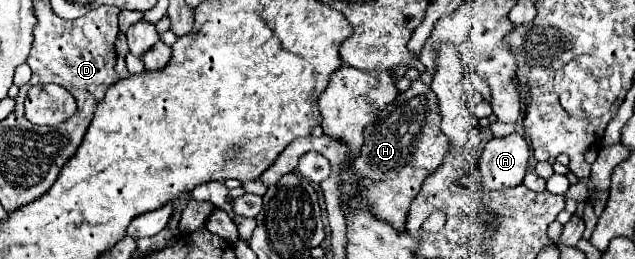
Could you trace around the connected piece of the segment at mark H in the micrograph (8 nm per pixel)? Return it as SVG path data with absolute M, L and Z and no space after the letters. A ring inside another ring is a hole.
M414 80L406 92L400 92L386 110L364 130L364 144L358 156L352 160L352 172L362 180L362 192L354 198L358 210L364 208L364 200L370 204L370 212L388 222L394 230L406 232L406 214L410 202L416 198L426 176L436 172L444 164L444 156L452 150L450 138L440 130L440 110L436 94L424 92L424 82Z

